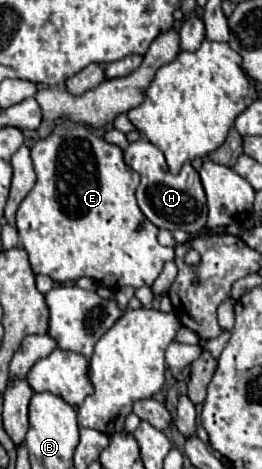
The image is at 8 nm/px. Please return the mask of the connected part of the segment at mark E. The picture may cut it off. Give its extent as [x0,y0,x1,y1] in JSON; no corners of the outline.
[17,121,175,291]

